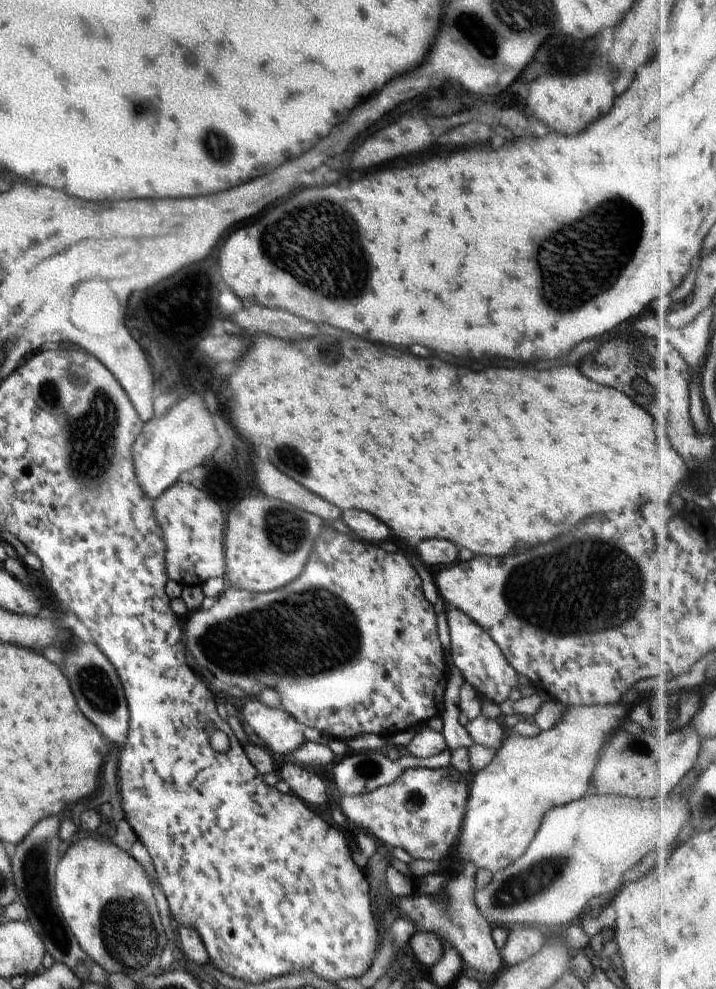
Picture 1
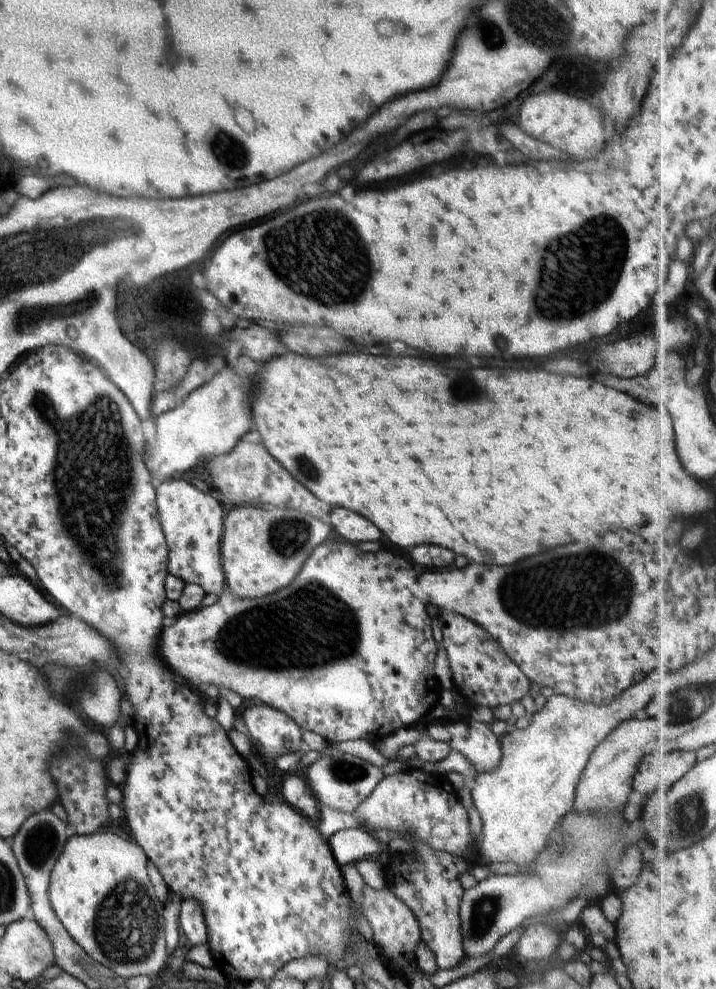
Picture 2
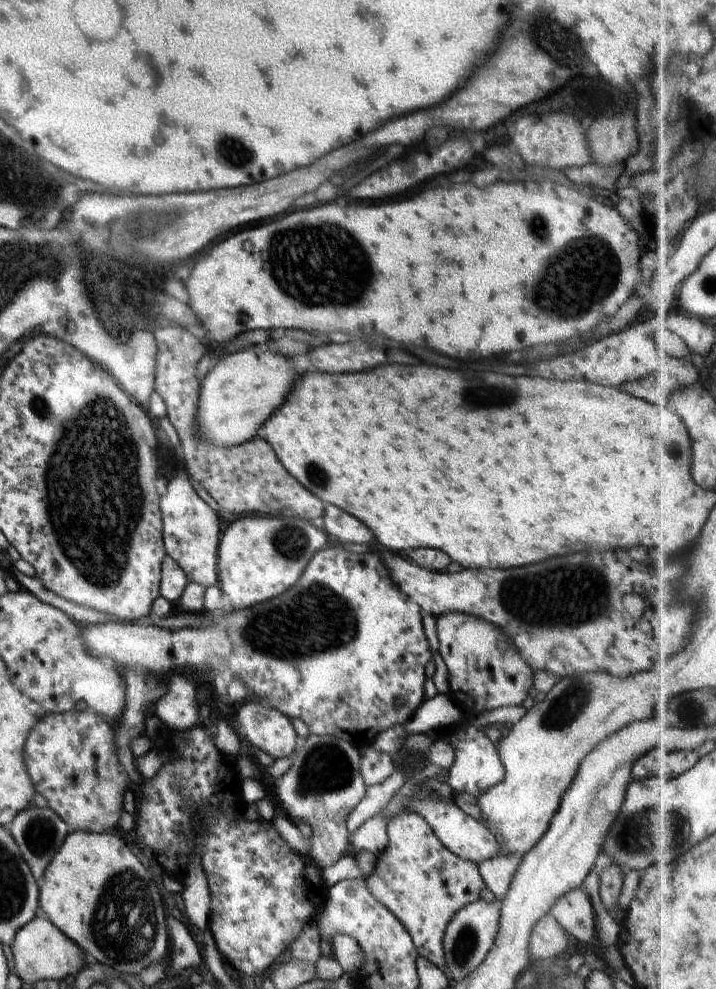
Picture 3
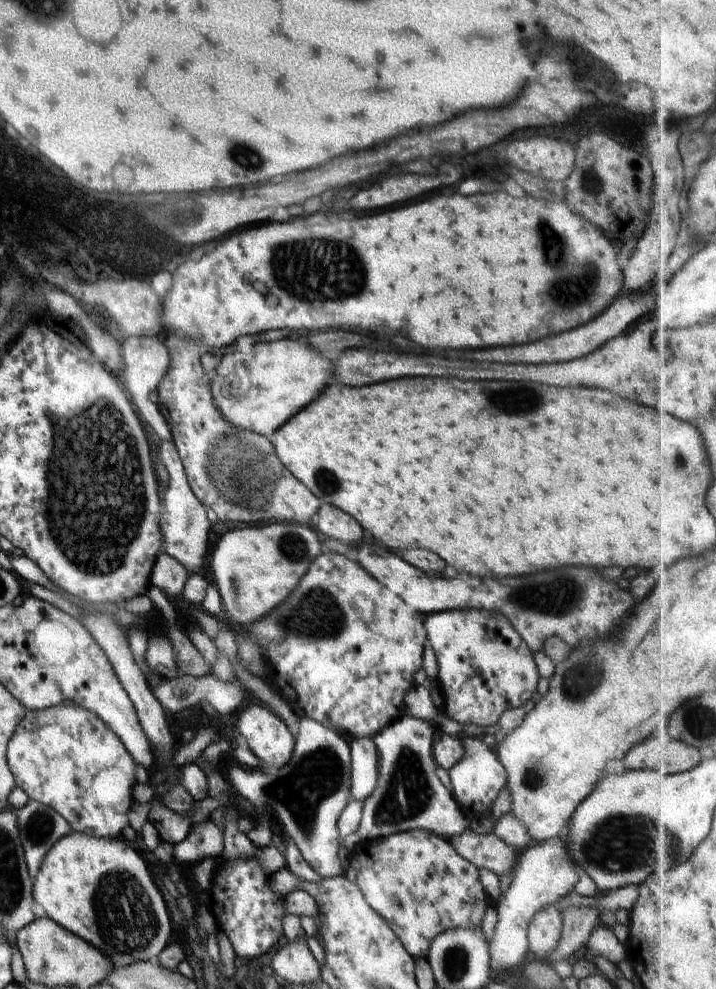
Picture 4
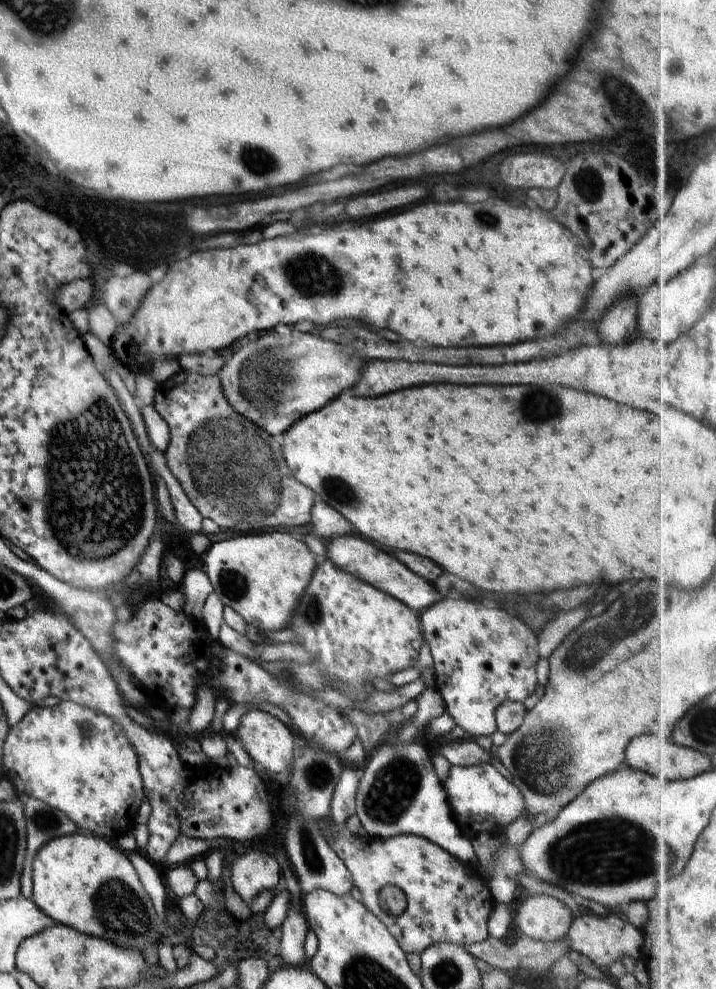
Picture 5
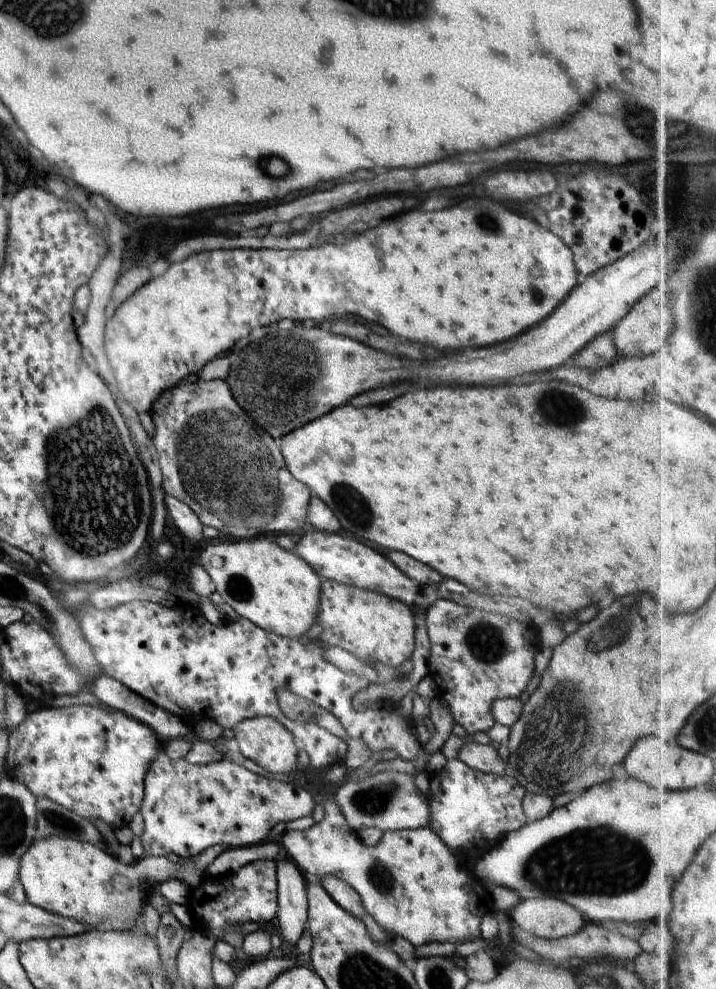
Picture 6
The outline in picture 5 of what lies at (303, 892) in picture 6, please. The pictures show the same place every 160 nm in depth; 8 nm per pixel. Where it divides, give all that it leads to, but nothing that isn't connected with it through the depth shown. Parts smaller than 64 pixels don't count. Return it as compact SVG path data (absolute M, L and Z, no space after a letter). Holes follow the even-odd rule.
M290 900L290 905L287 908L287 913L284 917L285 921L279 926L282 930L279 954L284 960L284 966L297 967L298 964L305 962L308 958L305 953L304 941L310 928L302 908L298 910L291 903L292 900Z

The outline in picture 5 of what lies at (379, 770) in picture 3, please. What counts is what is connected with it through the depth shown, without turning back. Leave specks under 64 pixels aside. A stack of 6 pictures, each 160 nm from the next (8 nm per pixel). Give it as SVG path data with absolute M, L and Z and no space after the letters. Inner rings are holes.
M350 764L344 765L330 801L332 827L319 832L350 871L366 908L382 921L405 953L420 954L436 943L465 945L488 939L487 922L494 898L472 865L460 862L441 846L418 835L373 839L359 837L347 829L346 821L355 814L360 773Z

